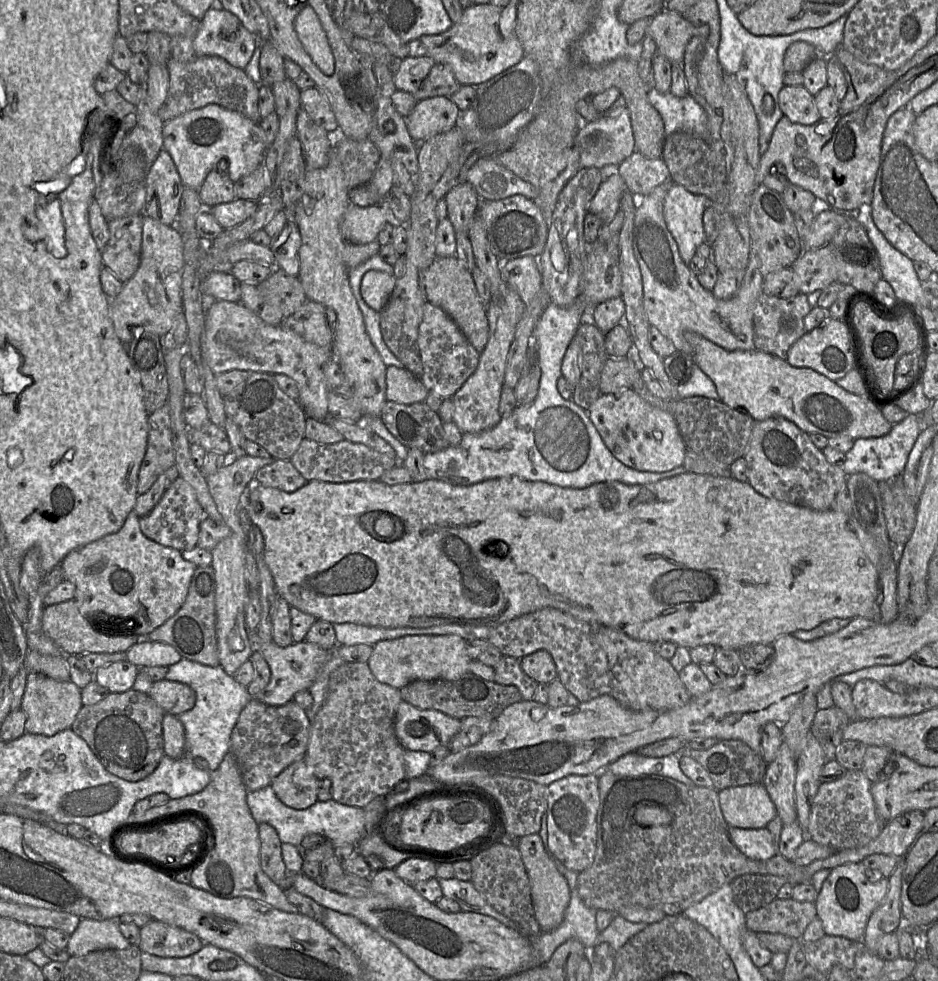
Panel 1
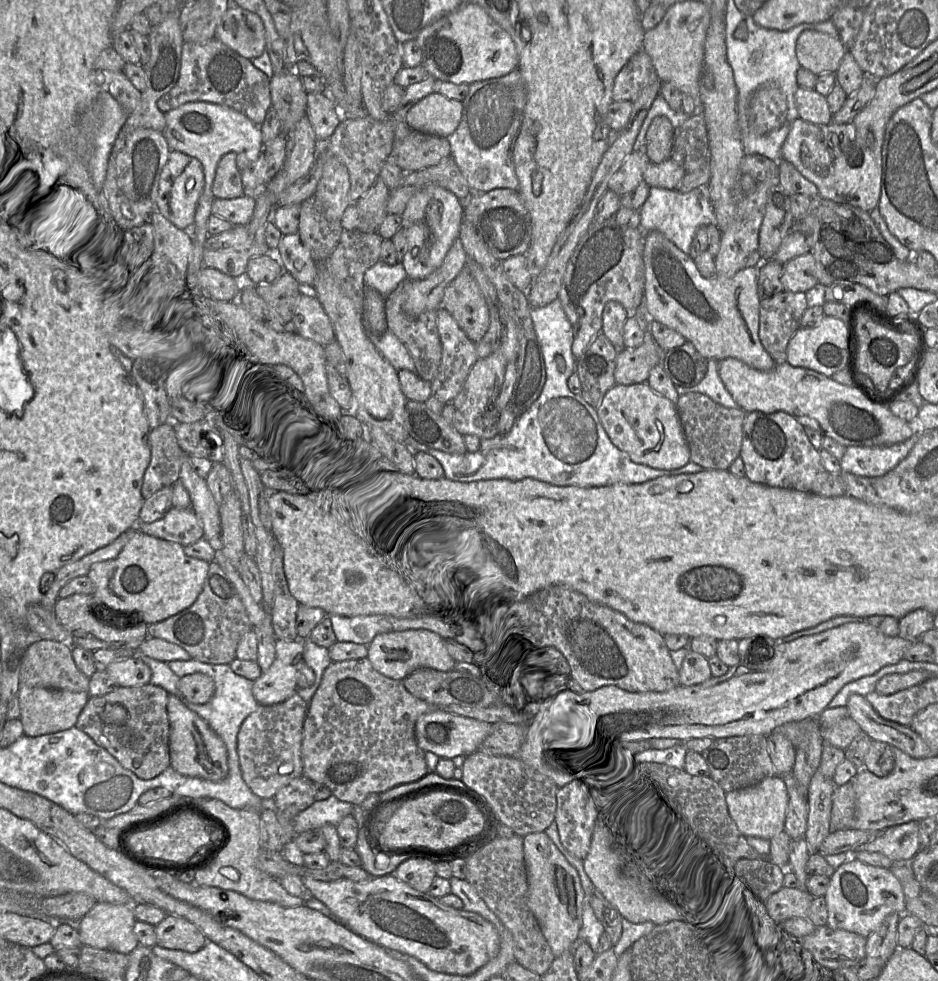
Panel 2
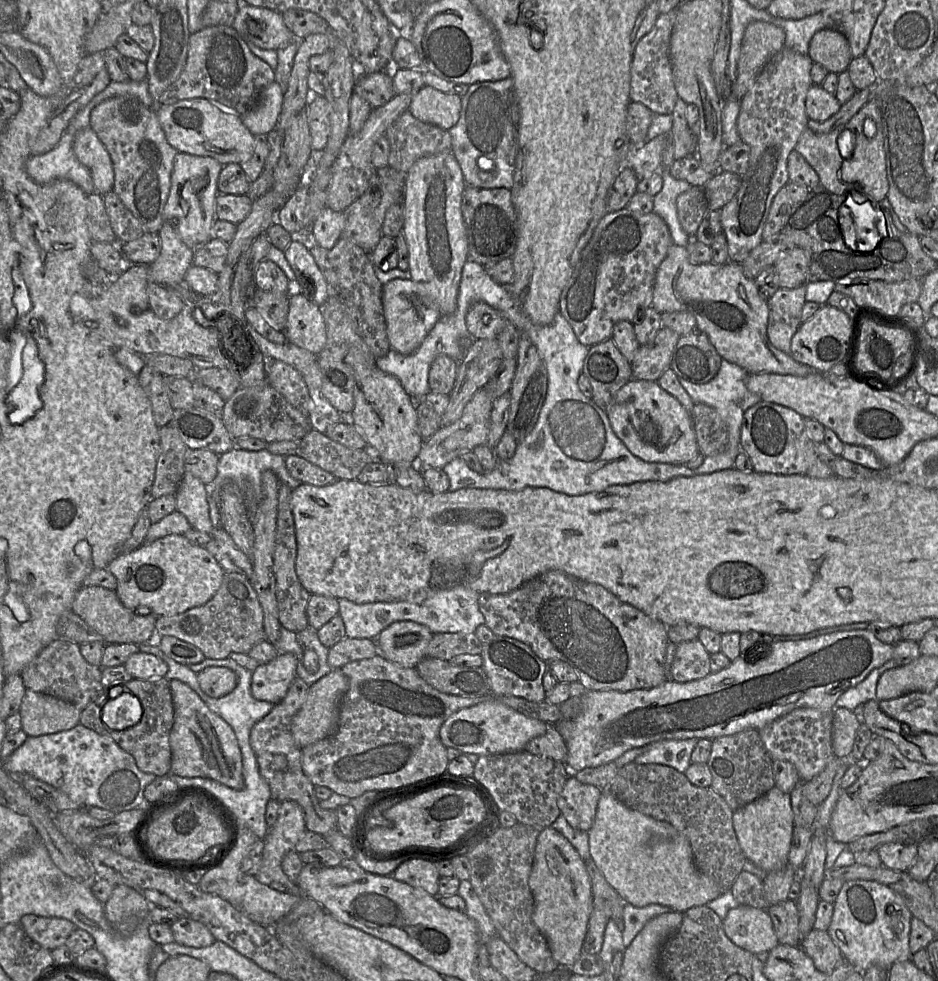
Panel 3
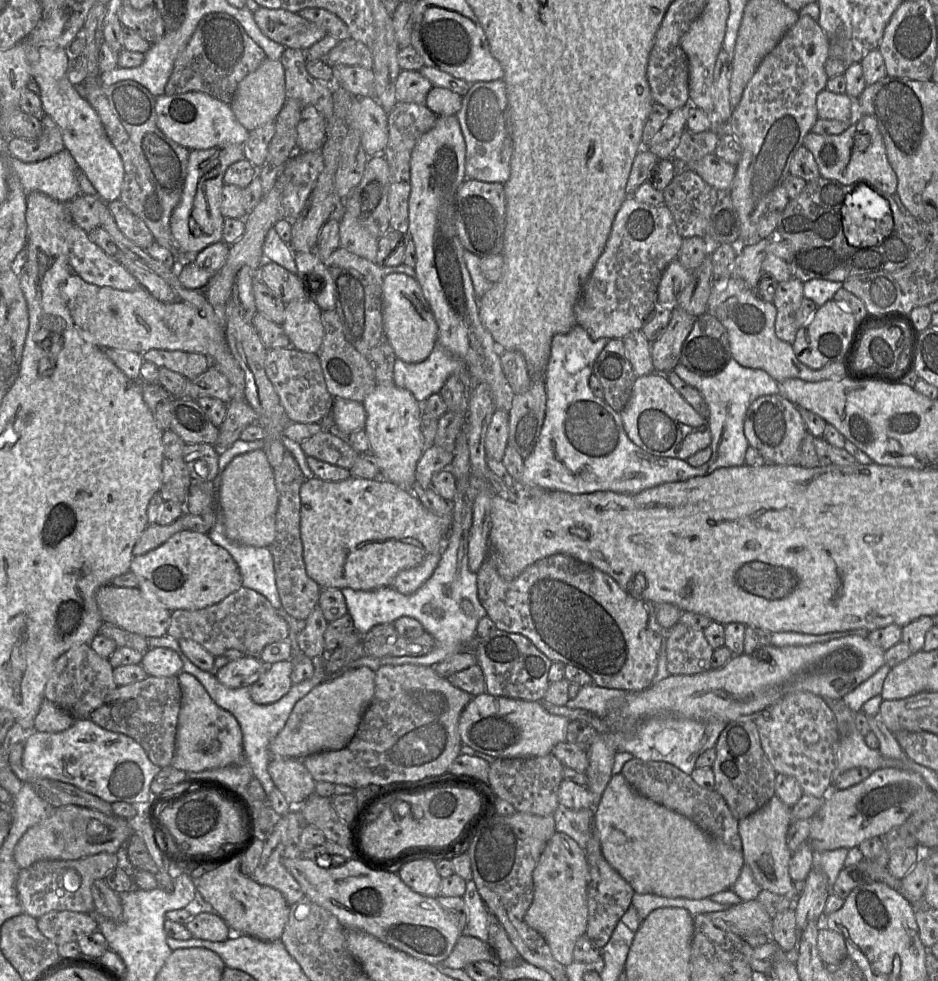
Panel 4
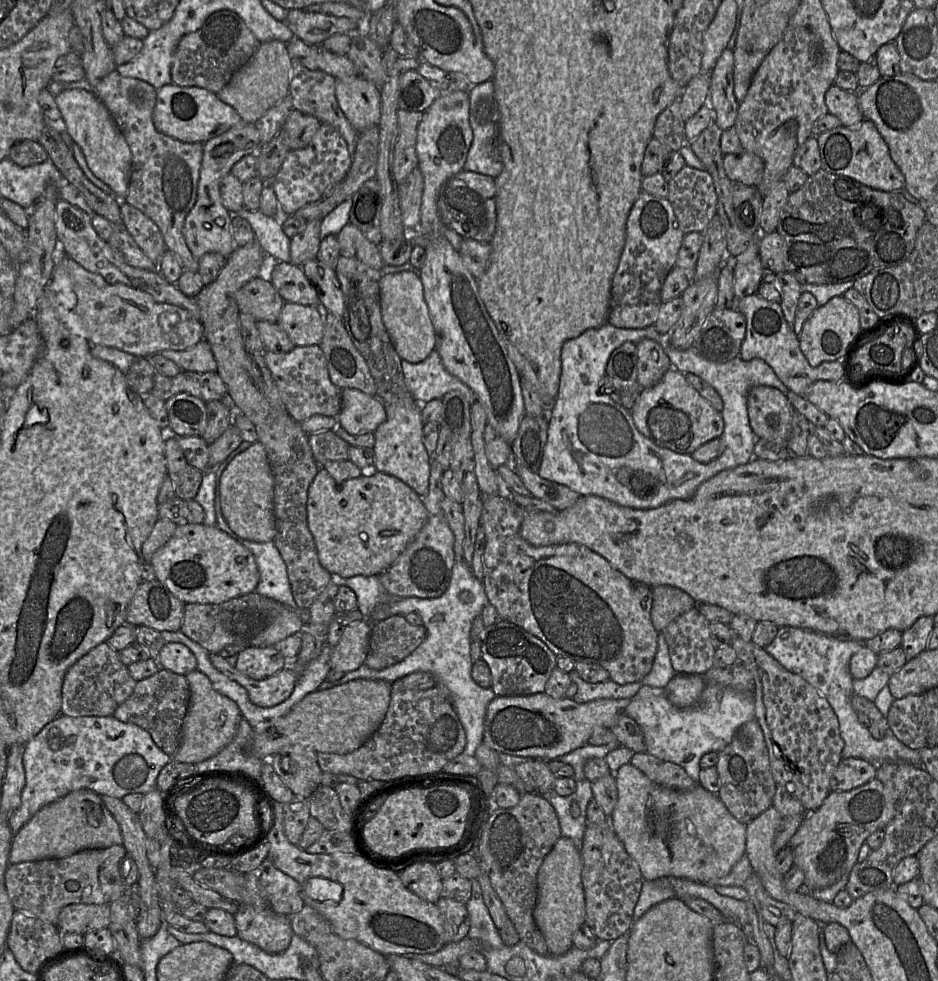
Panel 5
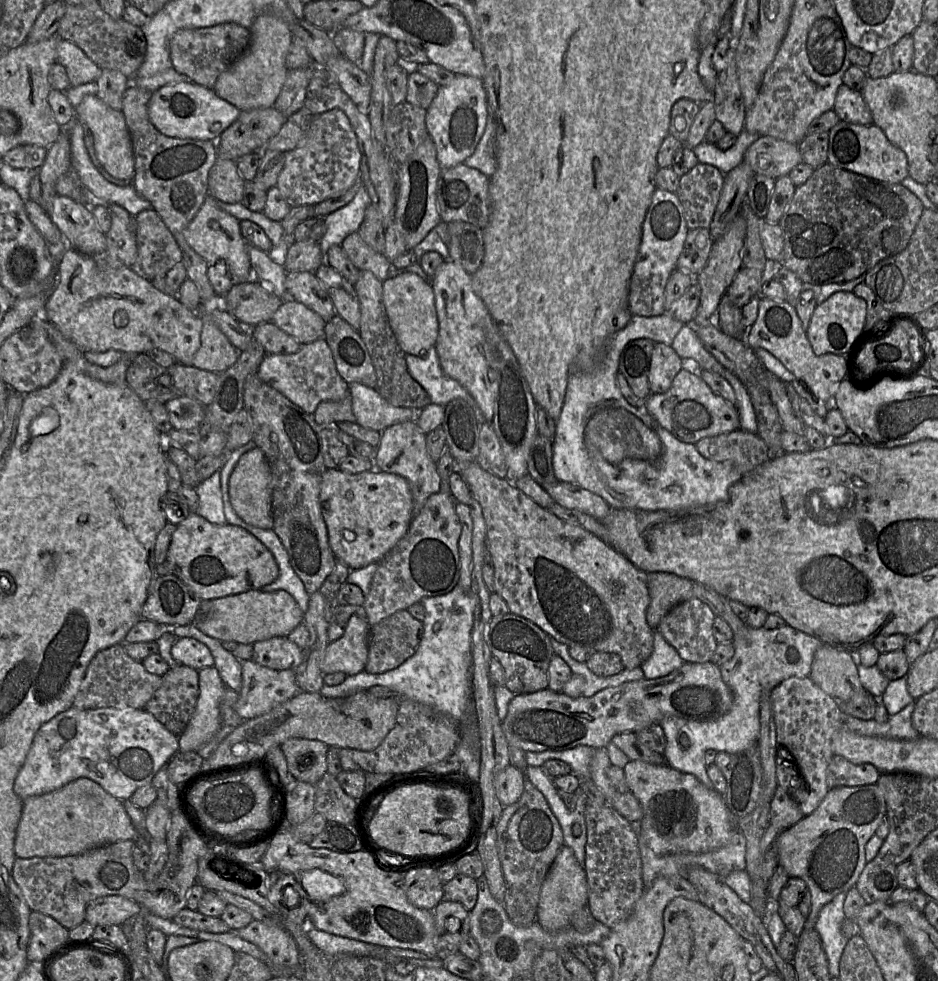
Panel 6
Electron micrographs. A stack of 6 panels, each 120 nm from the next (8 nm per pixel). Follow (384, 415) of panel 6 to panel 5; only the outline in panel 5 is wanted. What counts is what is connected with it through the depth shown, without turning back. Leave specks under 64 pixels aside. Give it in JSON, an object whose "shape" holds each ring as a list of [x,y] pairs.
{"shape":[[[344,388],[338,424],[349,434],[374,432],[386,420],[384,402],[358,389]]]}

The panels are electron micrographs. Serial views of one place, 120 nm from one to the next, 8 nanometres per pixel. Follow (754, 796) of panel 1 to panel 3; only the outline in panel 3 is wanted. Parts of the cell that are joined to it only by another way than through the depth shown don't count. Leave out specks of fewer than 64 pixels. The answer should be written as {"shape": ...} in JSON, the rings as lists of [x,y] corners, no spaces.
{"shape":[[[776,786],[755,801],[733,811],[733,827],[747,860],[767,873],[789,862],[794,820],[790,795]]]}

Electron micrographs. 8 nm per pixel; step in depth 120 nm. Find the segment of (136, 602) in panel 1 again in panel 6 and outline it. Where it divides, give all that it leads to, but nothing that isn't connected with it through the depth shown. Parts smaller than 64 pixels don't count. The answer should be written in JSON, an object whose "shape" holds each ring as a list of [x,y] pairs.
{"shape":[[[190,512],[172,534],[166,561],[202,600],[221,598],[249,590],[259,590],[279,576],[278,564],[270,550],[244,528],[209,522]]]}

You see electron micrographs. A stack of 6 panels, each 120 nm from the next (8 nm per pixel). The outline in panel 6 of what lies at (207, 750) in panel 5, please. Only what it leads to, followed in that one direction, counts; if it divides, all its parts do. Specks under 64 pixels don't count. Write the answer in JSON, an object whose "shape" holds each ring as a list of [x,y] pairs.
{"shape":[[[214,666],[204,667],[198,673],[199,695],[187,726],[179,736],[179,752],[198,751],[220,727],[220,704],[226,685]]]}

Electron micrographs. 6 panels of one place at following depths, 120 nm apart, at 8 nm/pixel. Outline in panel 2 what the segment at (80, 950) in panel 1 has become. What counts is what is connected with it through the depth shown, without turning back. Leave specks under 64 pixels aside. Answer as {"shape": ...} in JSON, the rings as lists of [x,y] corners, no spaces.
{"shape":[[[98,902],[79,920],[78,933],[81,944],[129,955],[139,945],[133,932],[135,921],[132,904]]]}

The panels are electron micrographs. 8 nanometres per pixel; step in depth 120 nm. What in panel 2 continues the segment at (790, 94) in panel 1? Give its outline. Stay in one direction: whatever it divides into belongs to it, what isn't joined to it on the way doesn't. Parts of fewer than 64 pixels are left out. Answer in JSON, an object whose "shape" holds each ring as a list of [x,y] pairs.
{"shape":[[[799,87],[795,93],[797,112],[803,120],[815,124],[828,124],[833,114],[829,109],[826,96],[815,89]]]}

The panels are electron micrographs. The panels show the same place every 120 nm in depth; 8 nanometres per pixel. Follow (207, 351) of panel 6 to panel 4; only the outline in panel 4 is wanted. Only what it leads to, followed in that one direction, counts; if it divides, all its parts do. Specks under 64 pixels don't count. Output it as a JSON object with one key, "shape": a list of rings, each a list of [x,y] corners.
{"shape":[[[152,349],[142,353],[142,356],[147,363],[152,363],[158,368],[165,367],[187,379],[197,377],[212,364],[208,356],[196,352]]]}

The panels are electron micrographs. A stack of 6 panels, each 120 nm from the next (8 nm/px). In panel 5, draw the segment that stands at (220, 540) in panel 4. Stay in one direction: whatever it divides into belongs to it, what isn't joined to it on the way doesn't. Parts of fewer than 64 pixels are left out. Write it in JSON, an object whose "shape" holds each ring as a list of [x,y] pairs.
{"shape":[[[216,513],[216,526],[253,554],[260,574],[255,591],[291,607],[301,617],[304,624],[307,624],[311,618],[310,609],[297,607],[291,591],[285,561],[274,540],[259,543],[242,539],[231,530],[222,513]]]}

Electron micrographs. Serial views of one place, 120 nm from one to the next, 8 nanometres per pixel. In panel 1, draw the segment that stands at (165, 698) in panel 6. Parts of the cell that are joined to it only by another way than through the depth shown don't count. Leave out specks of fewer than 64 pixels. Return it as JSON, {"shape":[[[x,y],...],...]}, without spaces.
{"shape":[[[130,689],[109,693],[93,705],[82,706],[70,729],[82,738],[111,774],[136,782],[149,776],[164,754],[164,710],[147,693]]]}

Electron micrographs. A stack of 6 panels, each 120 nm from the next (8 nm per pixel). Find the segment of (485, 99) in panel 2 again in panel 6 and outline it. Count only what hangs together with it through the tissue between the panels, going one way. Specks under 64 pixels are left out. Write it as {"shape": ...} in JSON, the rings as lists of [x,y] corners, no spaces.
{"shape":[[[488,114],[484,132],[473,152],[463,164],[478,169],[488,178],[492,178],[497,170],[496,123]]]}

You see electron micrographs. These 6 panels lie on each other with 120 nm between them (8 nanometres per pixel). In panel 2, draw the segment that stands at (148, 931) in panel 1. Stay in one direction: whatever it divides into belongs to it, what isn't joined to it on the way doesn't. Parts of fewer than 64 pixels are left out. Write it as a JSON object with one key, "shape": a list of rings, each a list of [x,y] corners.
{"shape":[[[166,915],[155,926],[156,945],[189,953],[200,951],[207,942],[204,934],[190,921],[175,915]]]}

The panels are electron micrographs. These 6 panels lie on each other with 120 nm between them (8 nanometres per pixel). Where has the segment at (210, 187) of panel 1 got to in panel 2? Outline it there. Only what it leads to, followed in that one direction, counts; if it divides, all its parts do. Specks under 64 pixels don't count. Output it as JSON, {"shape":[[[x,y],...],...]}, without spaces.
{"shape":[[[227,153],[219,161],[212,185],[217,199],[234,199],[245,195],[242,174],[236,164],[236,154]]]}

